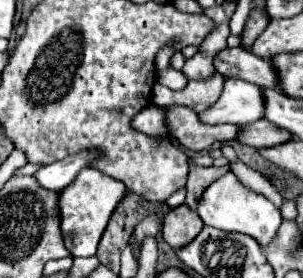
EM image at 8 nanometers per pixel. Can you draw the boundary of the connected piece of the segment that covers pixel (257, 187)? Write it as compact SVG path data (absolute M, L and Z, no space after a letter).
M241 161L233 163L231 169L233 169L233 173L237 173L237 179L241 179L243 185L247 185L249 189L253 189L253 191L269 197L277 207L281 207L281 201L283 201L281 195L275 191L275 187L273 187L265 177L261 177L257 171L253 171L251 167L247 167L247 165L241 163Z

